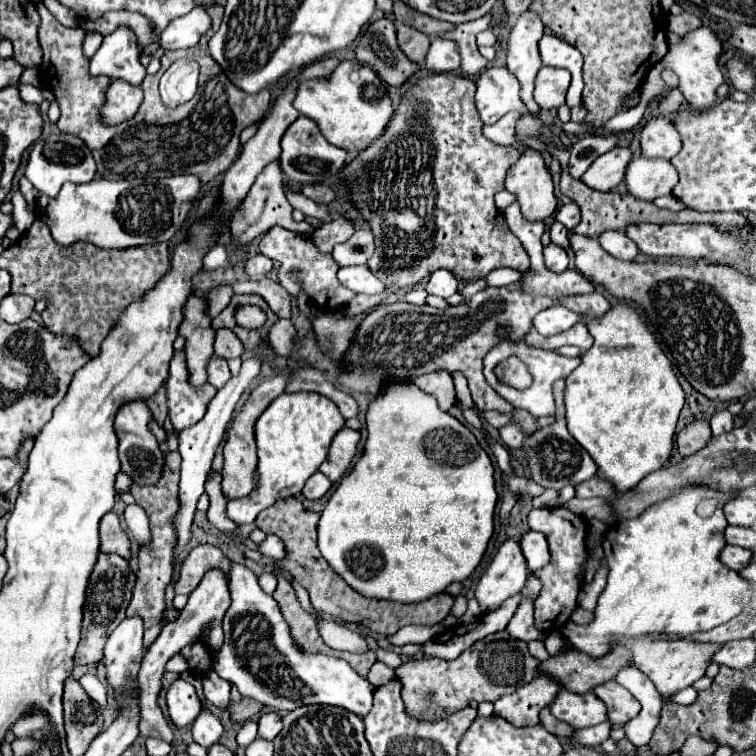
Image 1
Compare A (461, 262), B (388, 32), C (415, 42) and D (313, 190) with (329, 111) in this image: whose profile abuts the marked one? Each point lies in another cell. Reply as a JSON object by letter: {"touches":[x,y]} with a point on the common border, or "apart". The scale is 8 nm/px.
{"A":{"touches":[371,142]},"B":{"touches":[377,75]},"C":"apart","D":"apart"}

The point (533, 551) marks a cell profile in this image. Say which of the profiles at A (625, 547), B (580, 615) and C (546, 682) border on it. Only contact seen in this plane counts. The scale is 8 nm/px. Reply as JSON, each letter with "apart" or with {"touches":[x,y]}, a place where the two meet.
{"A":"apart","B":"apart","C":"apart"}

